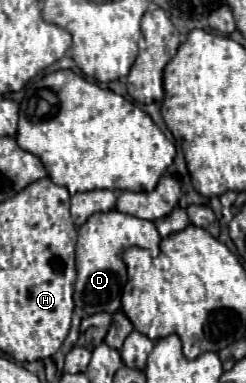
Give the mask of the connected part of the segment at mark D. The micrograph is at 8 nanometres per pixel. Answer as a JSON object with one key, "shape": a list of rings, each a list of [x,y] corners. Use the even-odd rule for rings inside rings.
{"shape":[[[111,209],[107,213],[93,213],[81,227],[75,247],[77,278],[73,301],[83,311],[83,315],[95,313],[115,313],[121,307],[121,293],[127,283],[127,269],[123,263],[123,251],[129,247],[151,249],[159,255],[159,231],[153,221],[131,217]]]}

